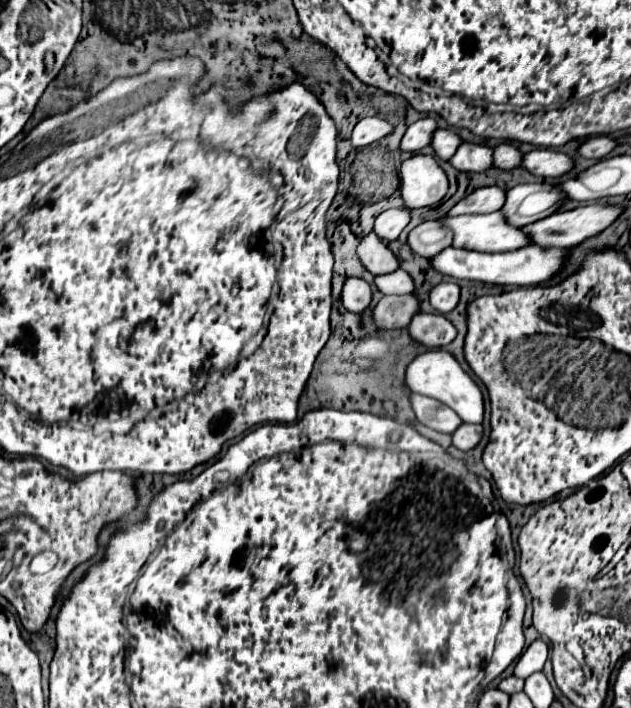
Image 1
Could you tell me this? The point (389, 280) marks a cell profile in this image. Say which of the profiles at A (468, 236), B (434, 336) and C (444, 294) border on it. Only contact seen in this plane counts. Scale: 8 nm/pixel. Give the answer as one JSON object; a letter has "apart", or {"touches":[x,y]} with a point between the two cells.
{"A":"apart","B":"apart","C":"apart"}

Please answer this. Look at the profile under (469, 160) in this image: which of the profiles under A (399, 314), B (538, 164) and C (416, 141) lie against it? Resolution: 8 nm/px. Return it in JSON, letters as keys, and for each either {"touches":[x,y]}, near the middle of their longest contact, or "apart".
{"A":"apart","B":"apart","C":"apart"}

